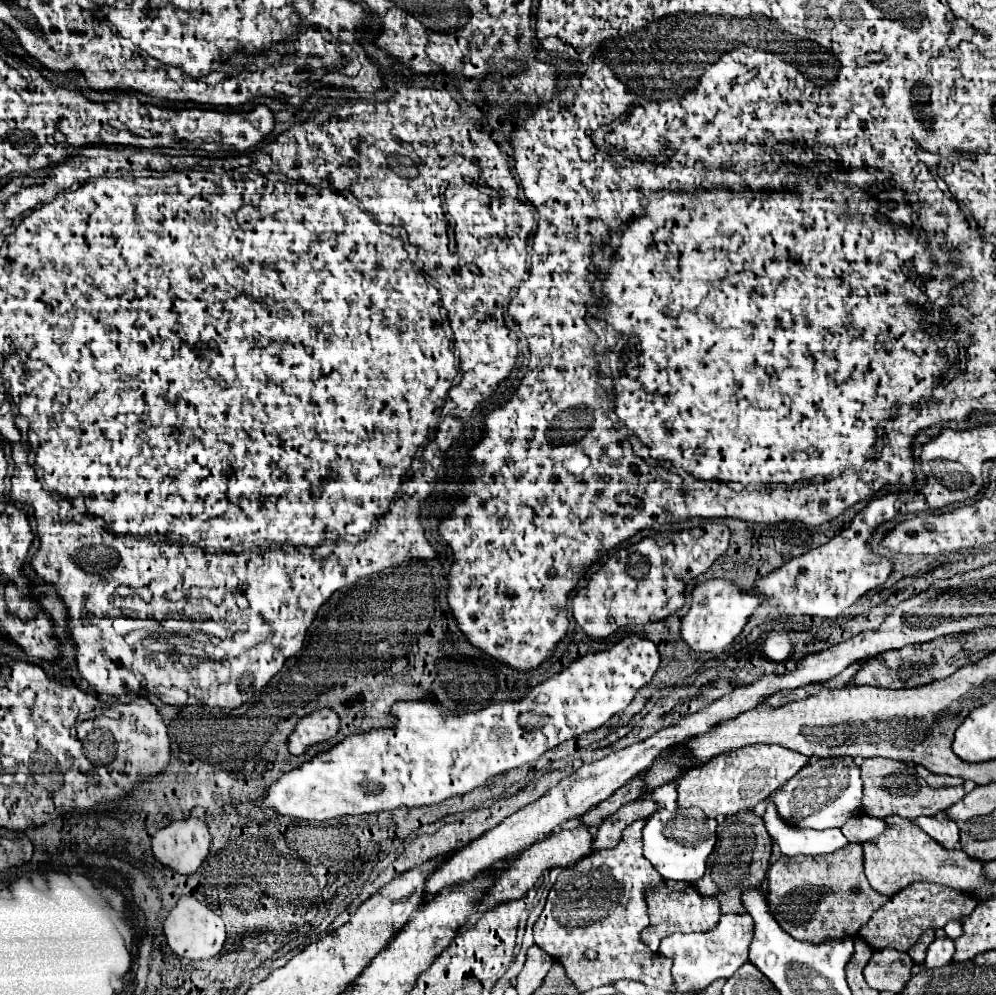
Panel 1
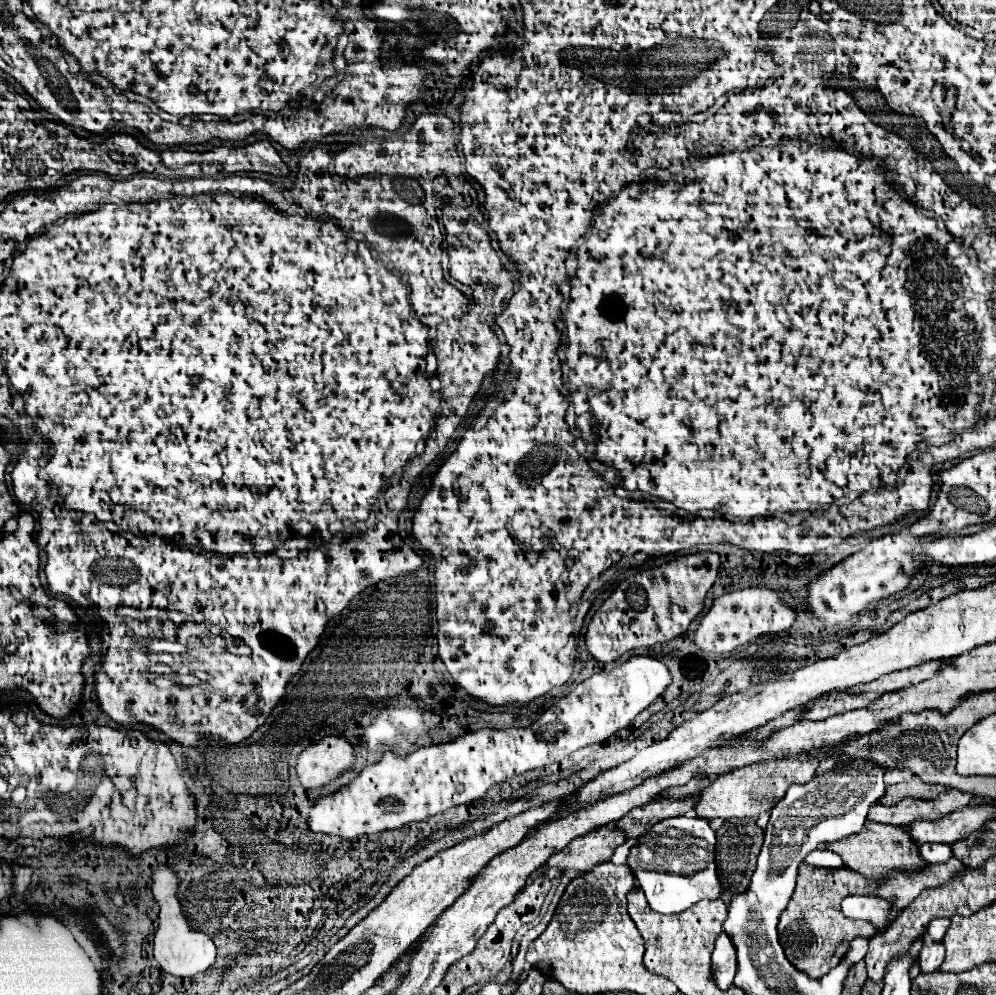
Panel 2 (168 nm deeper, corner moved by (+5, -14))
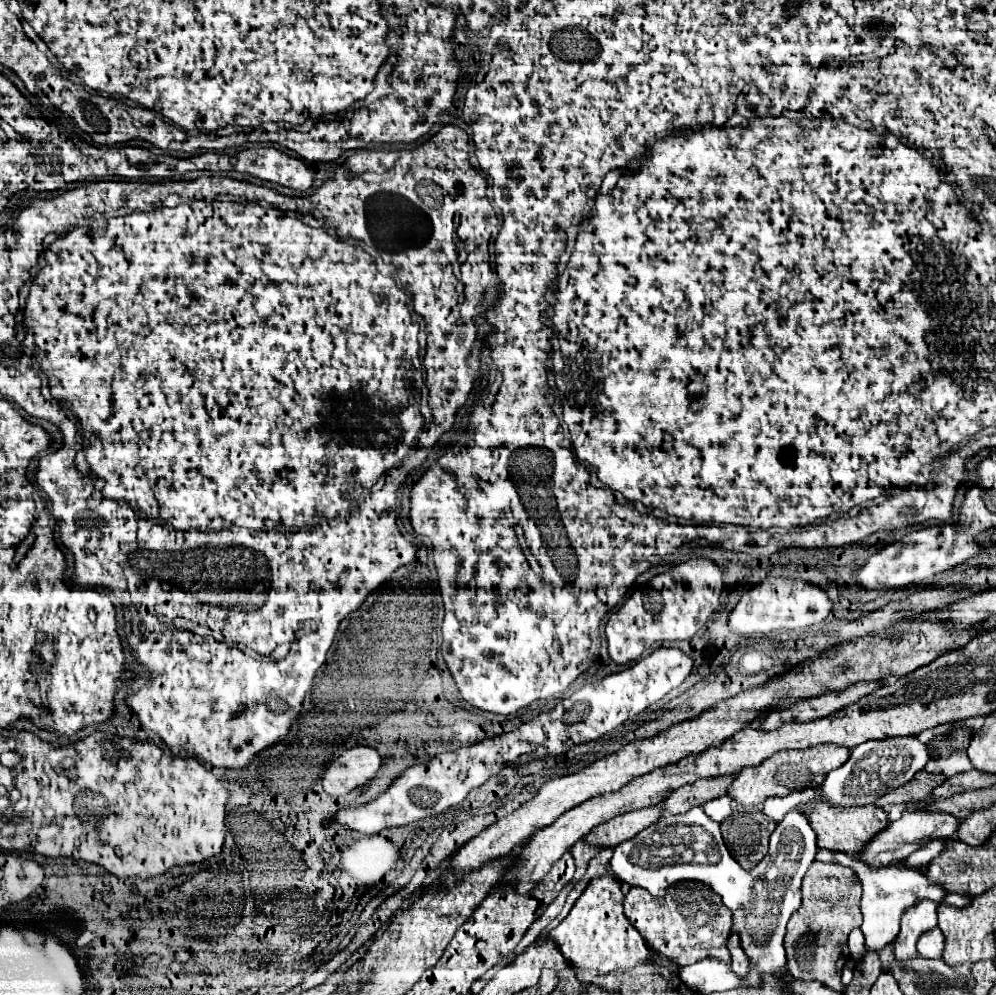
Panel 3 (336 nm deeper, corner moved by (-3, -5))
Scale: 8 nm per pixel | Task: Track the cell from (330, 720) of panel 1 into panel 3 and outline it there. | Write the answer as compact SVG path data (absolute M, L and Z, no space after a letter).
M353 745L333 759L323 771L323 789L329 795L347 795L351 789L365 785L381 767L381 755L367 745Z

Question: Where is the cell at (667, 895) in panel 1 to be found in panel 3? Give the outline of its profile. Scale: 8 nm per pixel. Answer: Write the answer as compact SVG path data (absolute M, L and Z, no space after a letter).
M677 883L667 889L663 899L651 897L649 891L643 891L641 887L631 887L625 897L625 915L655 953L671 959L679 967L687 967L709 957L731 965L727 949L731 911L721 903L717 893L701 883Z

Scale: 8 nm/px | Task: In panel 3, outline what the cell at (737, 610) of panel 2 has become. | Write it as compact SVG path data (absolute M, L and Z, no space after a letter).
M769 577L741 595L739 603L729 613L727 627L739 635L769 633L773 629L799 629L821 623L829 615L831 607L833 603L819 585L793 577Z

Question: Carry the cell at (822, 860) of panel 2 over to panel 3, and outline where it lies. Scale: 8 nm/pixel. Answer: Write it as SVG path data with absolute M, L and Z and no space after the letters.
M833 851L831 853L835 857L837 863L851 867L861 885L863 885L863 897L861 897L861 913L863 913L863 925L861 931L865 935L865 949L867 951L879 951L885 945L893 943L895 937L899 935L899 925L901 925L901 915L905 915L905 911L909 907L913 907L913 903L931 899L931 901L941 901L947 891L943 887L931 885L927 881L927 875L915 869L899 869L899 867L881 867L877 871L873 871L871 867L865 867L865 863L857 863L857 859L853 855L847 855L843 851Z

